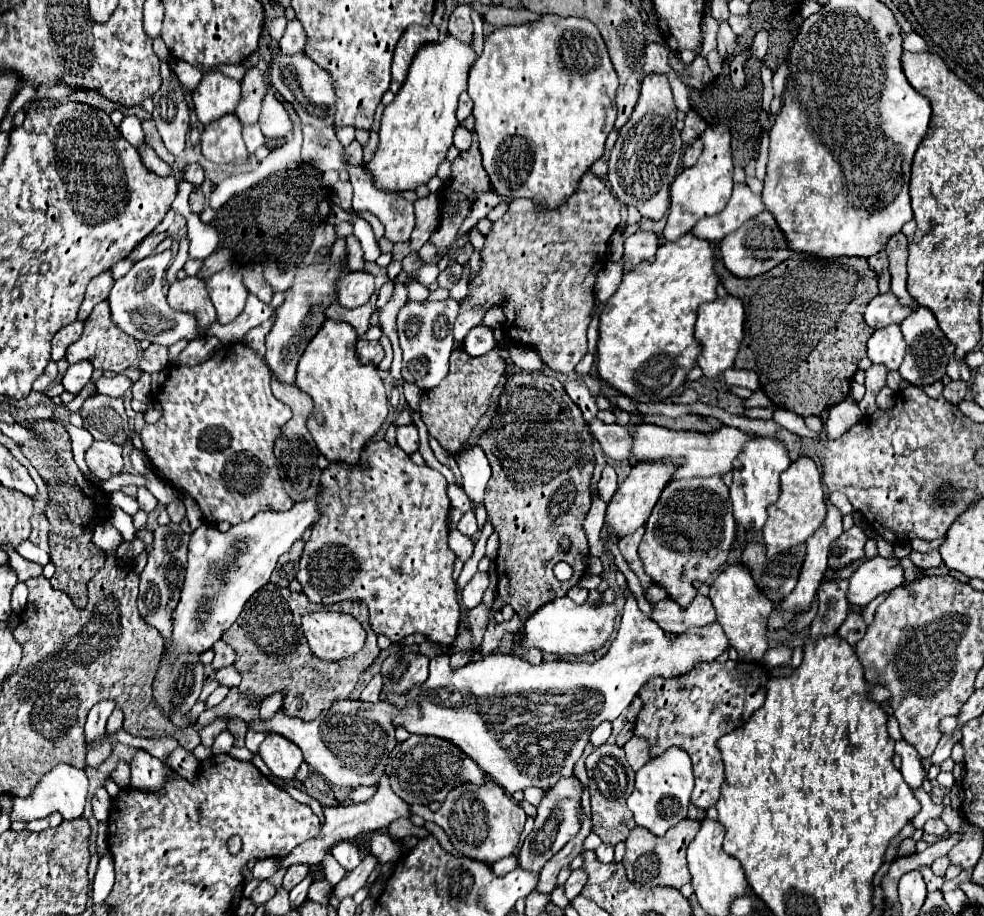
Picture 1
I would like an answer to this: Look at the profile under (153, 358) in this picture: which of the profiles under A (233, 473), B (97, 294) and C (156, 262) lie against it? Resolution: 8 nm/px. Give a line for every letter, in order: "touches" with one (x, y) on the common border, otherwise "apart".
A: touches (160, 370)
B: apart
C: touches (159, 344)

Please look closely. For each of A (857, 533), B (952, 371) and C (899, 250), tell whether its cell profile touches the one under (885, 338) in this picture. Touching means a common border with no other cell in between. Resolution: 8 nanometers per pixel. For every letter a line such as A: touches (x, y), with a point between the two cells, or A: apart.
A: apart
B: apart
C: apart

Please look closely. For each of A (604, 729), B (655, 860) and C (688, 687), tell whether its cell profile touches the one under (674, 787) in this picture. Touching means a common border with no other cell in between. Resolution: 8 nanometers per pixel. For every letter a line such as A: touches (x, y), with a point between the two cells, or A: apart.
A: apart
B: touches (658, 834)
C: touches (690, 763)

